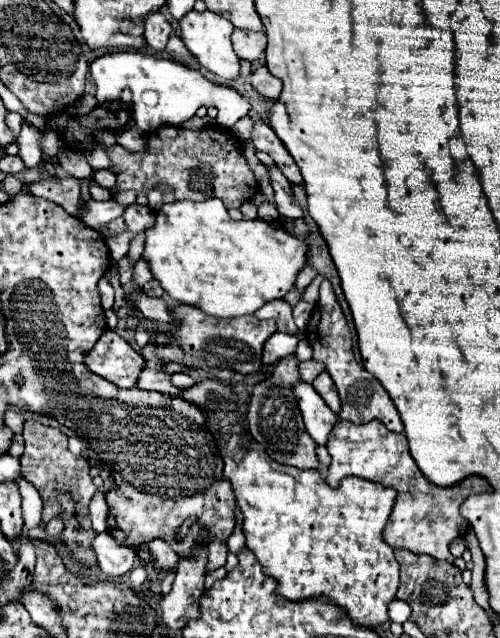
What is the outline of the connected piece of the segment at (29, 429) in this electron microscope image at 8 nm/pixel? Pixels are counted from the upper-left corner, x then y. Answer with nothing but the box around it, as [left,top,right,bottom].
[20,421,96,565]

